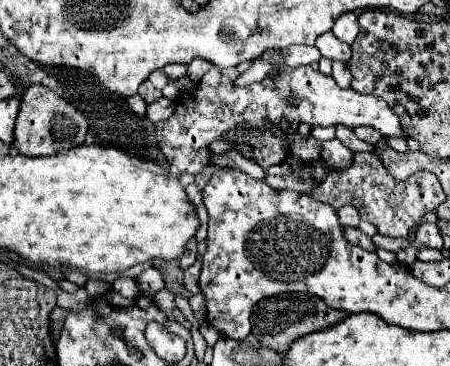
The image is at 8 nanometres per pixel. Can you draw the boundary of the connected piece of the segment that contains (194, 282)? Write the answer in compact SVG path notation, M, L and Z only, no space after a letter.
M195 261L187 271L185 271L185 287L191 291L191 295L201 293L199 289L199 271L201 271L201 263Z

